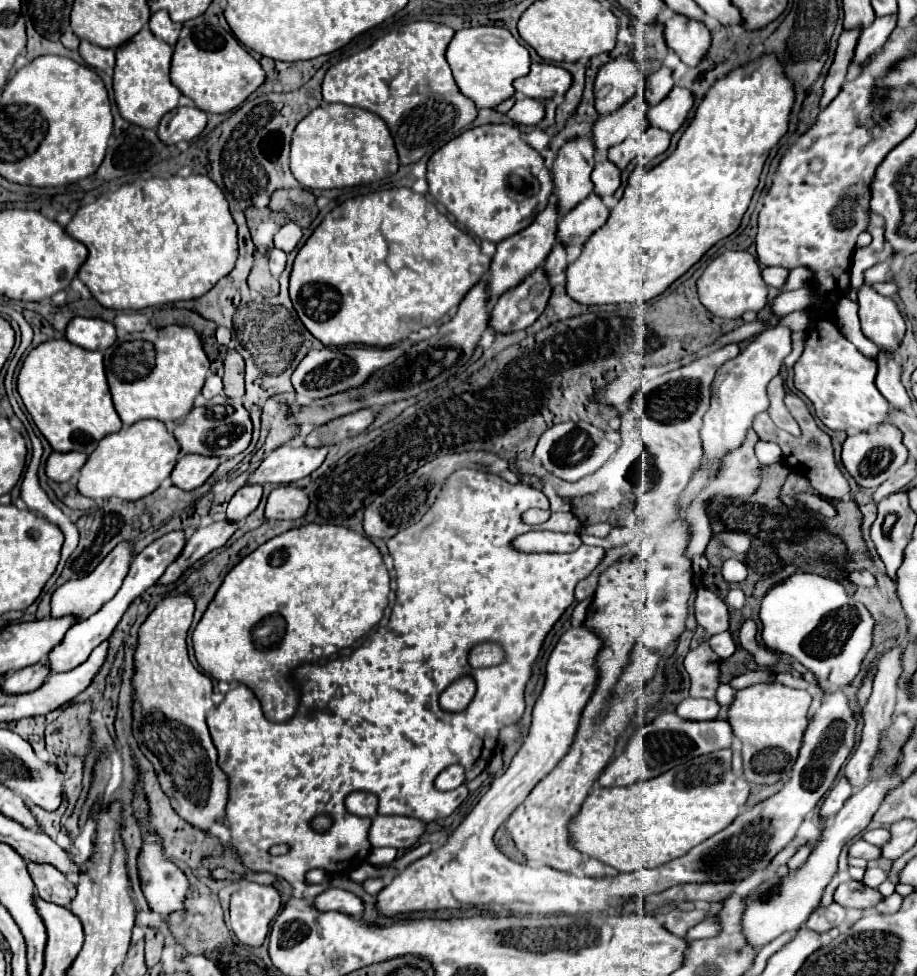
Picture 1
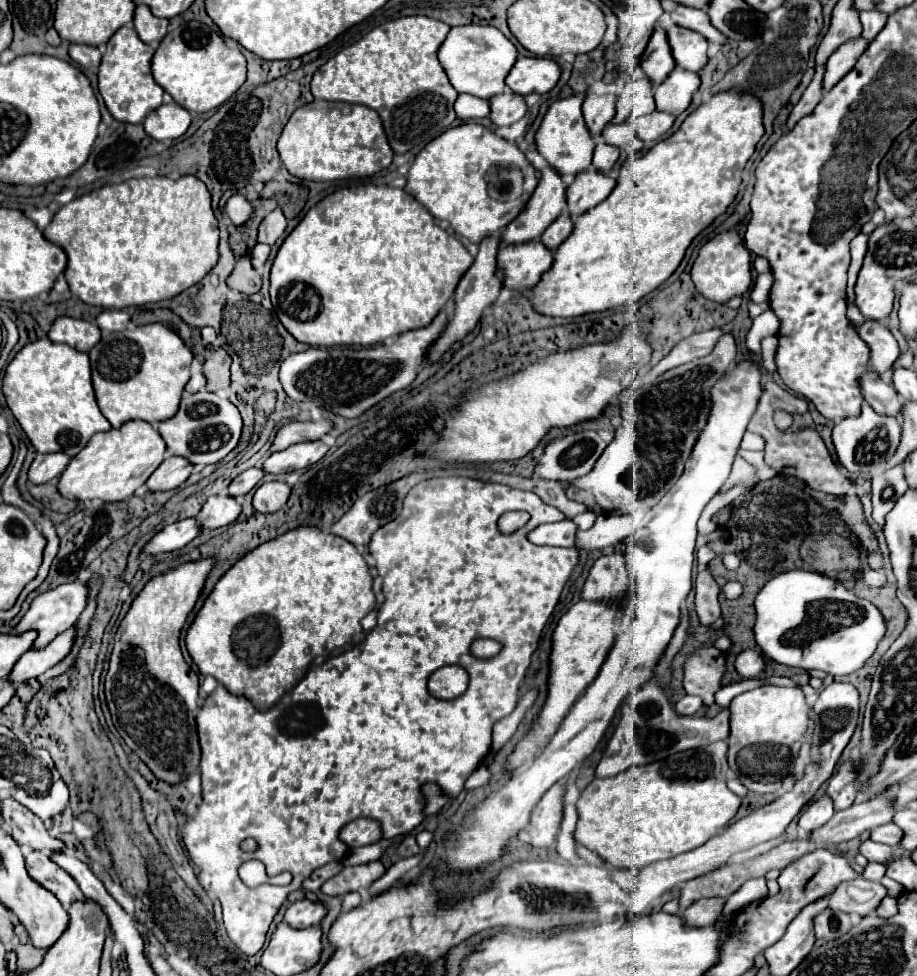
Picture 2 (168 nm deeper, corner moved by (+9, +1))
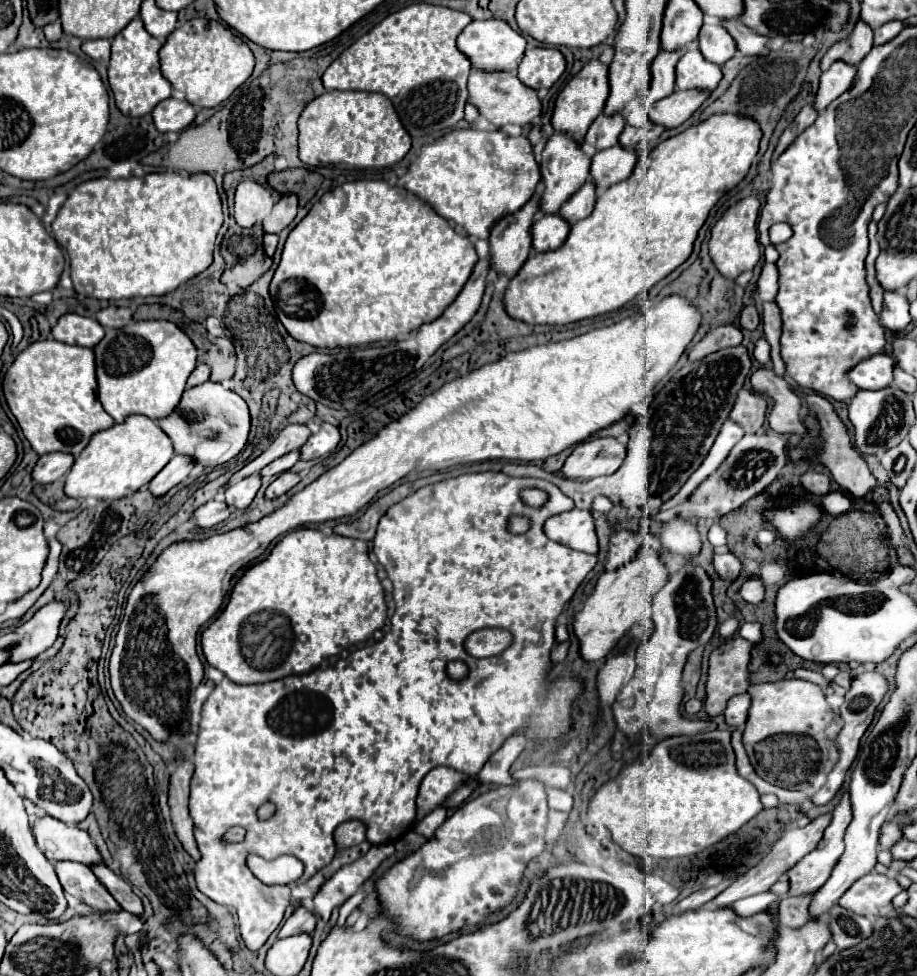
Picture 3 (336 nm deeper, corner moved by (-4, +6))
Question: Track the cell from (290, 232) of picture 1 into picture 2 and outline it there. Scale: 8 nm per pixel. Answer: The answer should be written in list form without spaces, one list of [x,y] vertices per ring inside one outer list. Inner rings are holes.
[[[277,207],[275,211],[271,211],[271,213],[261,221],[257,241],[267,243],[267,245],[273,245],[273,243],[285,233],[285,227],[287,227],[287,219],[285,219],[283,211]]]

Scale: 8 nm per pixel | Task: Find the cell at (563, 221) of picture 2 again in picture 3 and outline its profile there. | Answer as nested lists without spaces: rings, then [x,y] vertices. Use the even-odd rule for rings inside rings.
[[[586,182],[586,184],[562,206],[560,216],[572,226],[572,224],[576,224],[578,220],[586,218],[586,216],[592,212],[594,202],[596,202],[594,184],[592,184],[592,182]]]

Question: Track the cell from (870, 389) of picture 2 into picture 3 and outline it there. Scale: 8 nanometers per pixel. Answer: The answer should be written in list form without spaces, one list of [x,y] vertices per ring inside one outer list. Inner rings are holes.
[[[876,354],[850,370],[850,380],[862,390],[882,390],[894,384],[894,360],[888,354]]]

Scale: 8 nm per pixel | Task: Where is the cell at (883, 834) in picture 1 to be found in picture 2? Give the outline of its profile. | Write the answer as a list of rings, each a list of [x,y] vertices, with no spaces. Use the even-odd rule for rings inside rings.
[[[895,823],[877,827],[877,829],[871,831],[871,841],[877,841],[877,843],[885,843],[885,845],[897,847],[897,845],[901,843],[901,829],[899,829]]]

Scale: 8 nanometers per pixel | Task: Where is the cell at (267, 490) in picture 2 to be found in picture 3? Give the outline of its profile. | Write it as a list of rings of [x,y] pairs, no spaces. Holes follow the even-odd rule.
[[[284,472],[284,474],[280,474],[280,476],[266,488],[266,498],[274,500],[274,498],[286,494],[288,490],[292,490],[298,482],[300,482],[300,476],[298,476],[298,474],[294,474],[294,472]]]

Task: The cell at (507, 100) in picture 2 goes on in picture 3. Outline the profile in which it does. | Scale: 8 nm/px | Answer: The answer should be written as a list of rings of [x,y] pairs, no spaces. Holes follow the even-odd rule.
[[[472,70],[468,80],[468,92],[470,92],[468,100],[476,104],[480,114],[498,128],[502,128],[504,124],[520,124],[520,126],[530,124],[534,118],[540,116],[540,110],[542,110],[536,90],[530,90],[528,86],[524,86],[512,74],[480,74]]]

